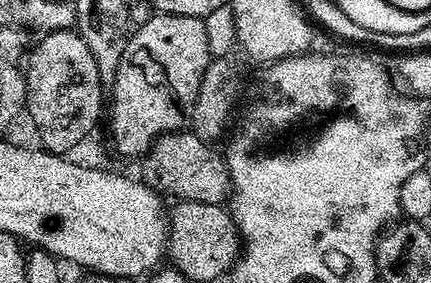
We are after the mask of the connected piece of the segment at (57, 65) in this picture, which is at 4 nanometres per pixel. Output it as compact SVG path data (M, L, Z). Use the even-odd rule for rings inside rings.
M74 28L59 29L41 38L36 45L34 42L25 58L25 82L25 113L43 132L42 144L50 152L66 154L78 140L96 128L99 112L105 109L105 88L92 52Z

